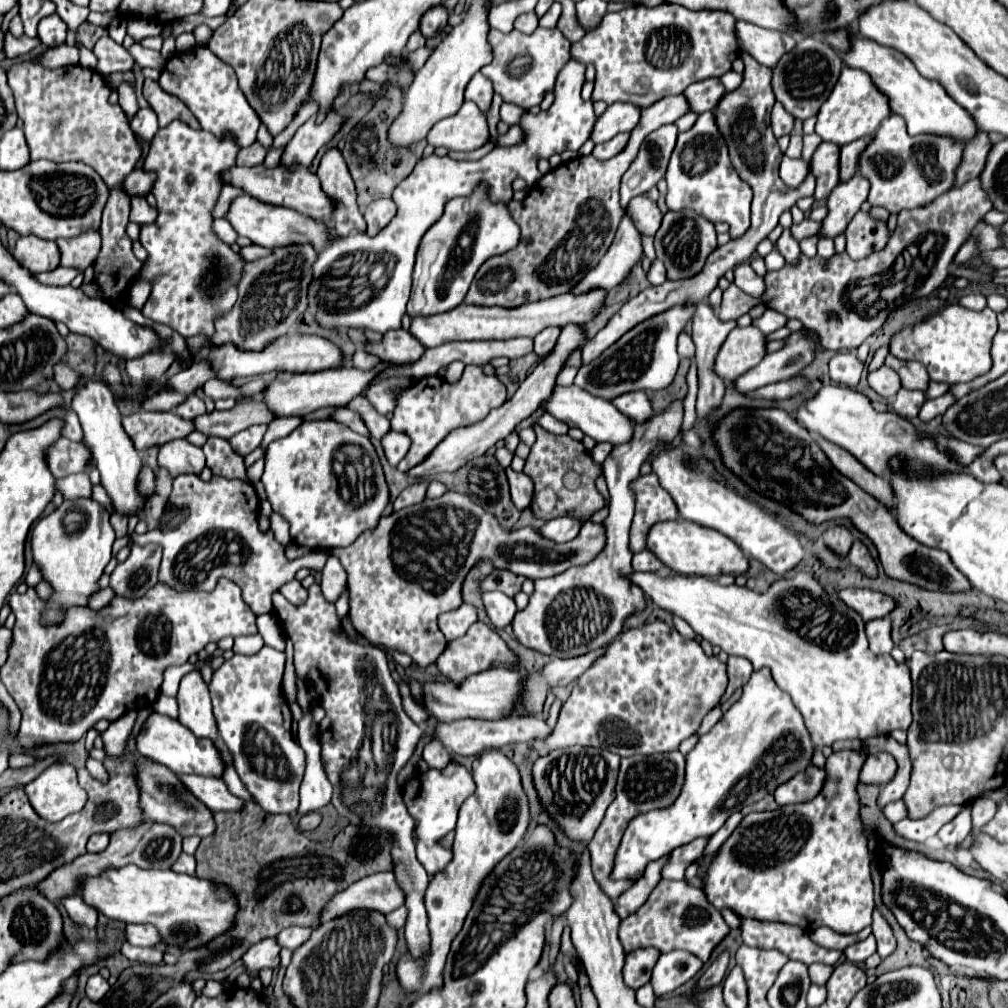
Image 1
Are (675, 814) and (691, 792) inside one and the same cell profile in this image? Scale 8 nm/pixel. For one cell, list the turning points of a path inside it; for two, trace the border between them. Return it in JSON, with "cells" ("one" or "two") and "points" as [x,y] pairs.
{"cells":"one","points":[[681,812]]}

